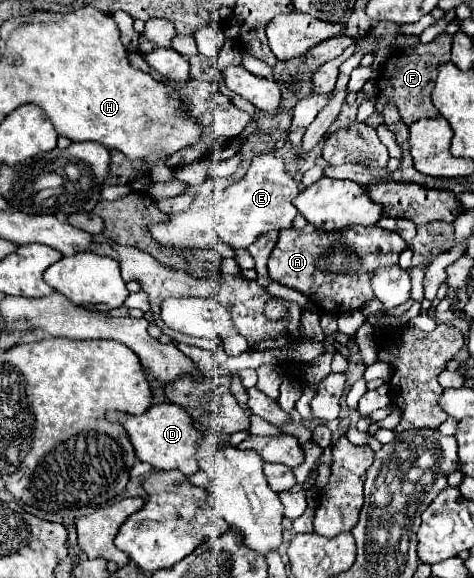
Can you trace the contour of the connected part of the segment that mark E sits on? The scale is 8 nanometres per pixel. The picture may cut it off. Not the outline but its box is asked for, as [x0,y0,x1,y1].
[150,153,300,249]

